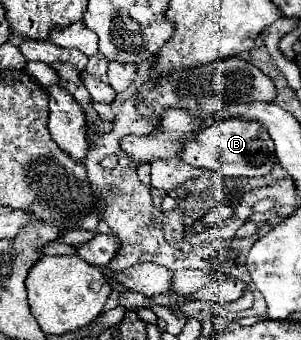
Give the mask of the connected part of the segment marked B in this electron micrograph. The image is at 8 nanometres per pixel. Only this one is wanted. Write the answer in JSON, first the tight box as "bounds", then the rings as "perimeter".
{"bounds":[181,118,275,178],"perimeter":[[[223,118],[201,130],[191,142],[185,144],[181,158],[199,168],[215,170],[223,176],[239,178],[239,176],[265,176],[275,166],[275,146],[271,144],[271,136],[257,122],[247,122],[243,118]]]}

